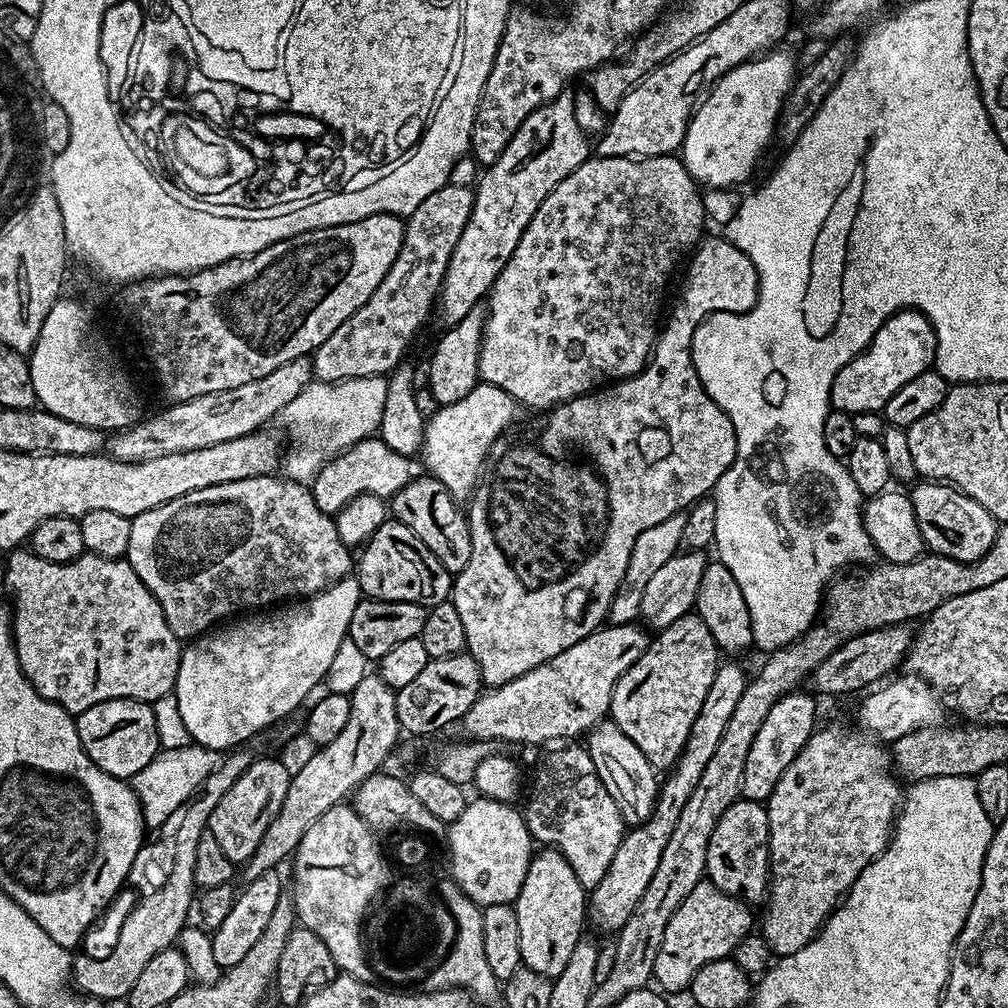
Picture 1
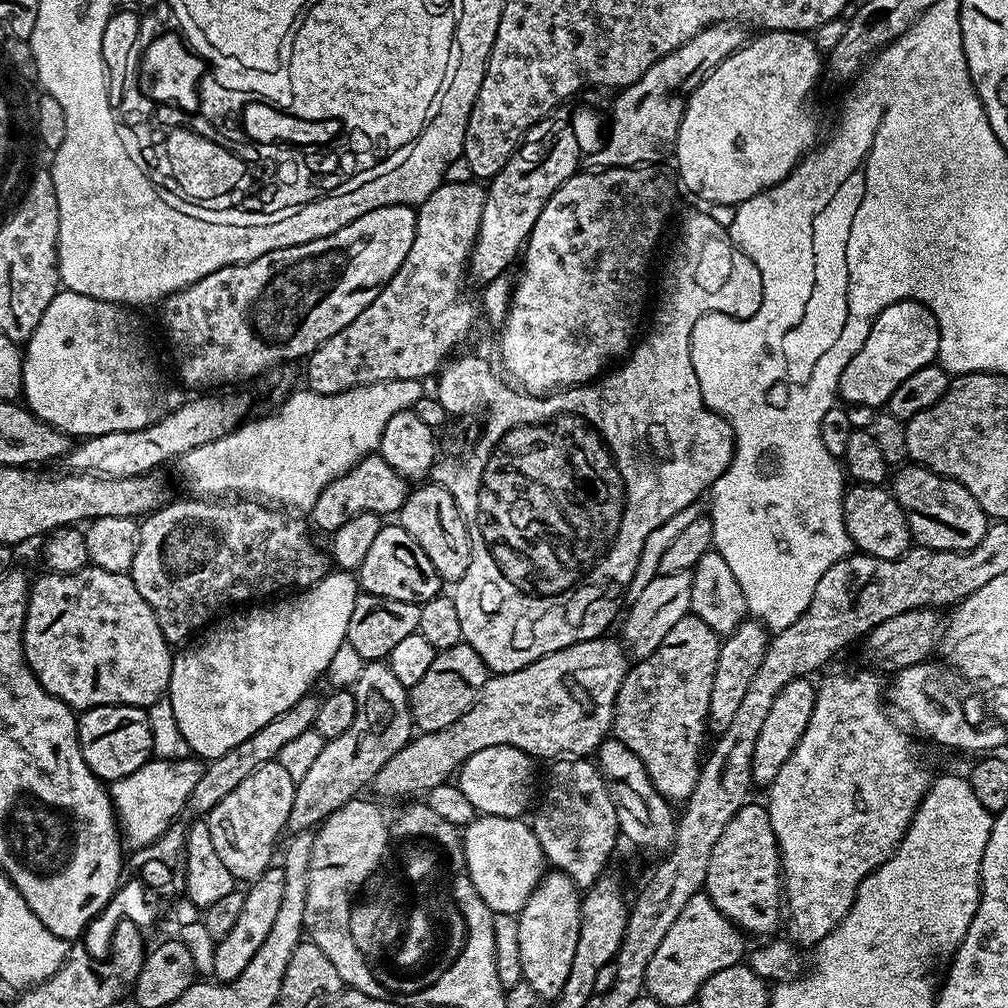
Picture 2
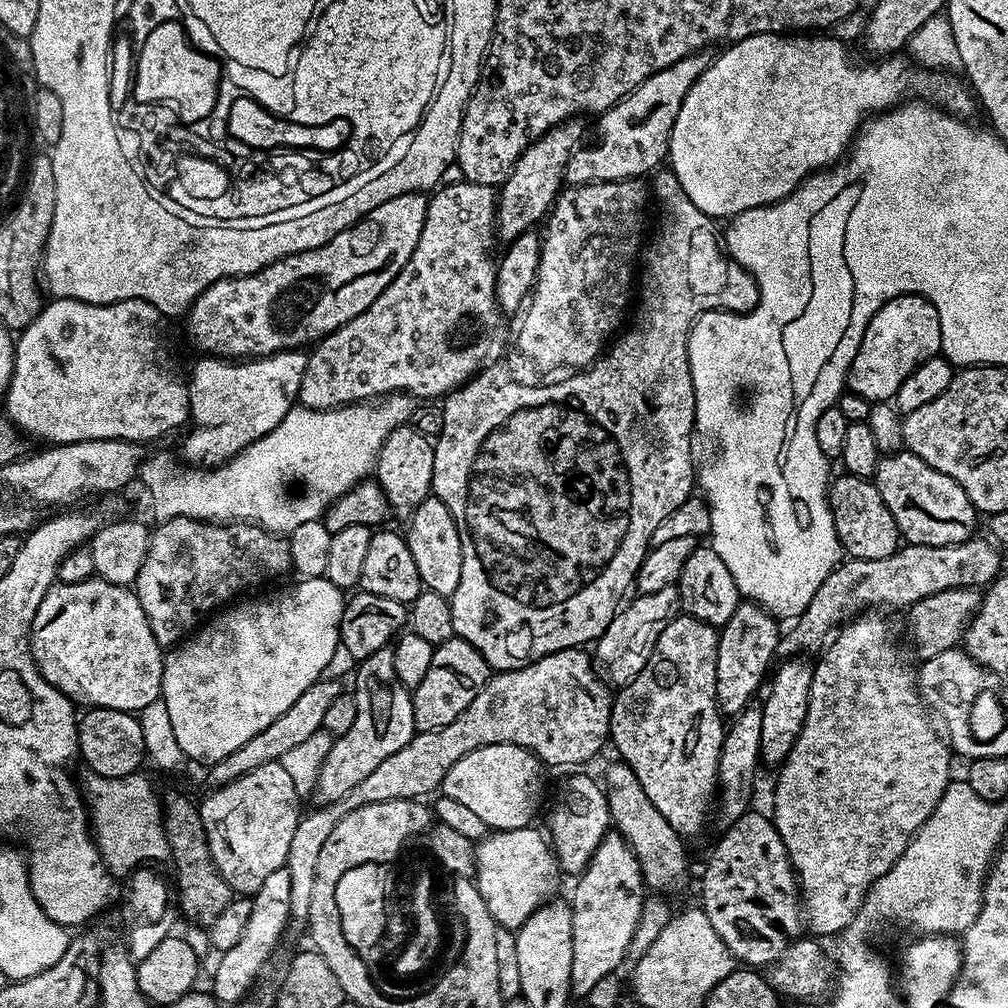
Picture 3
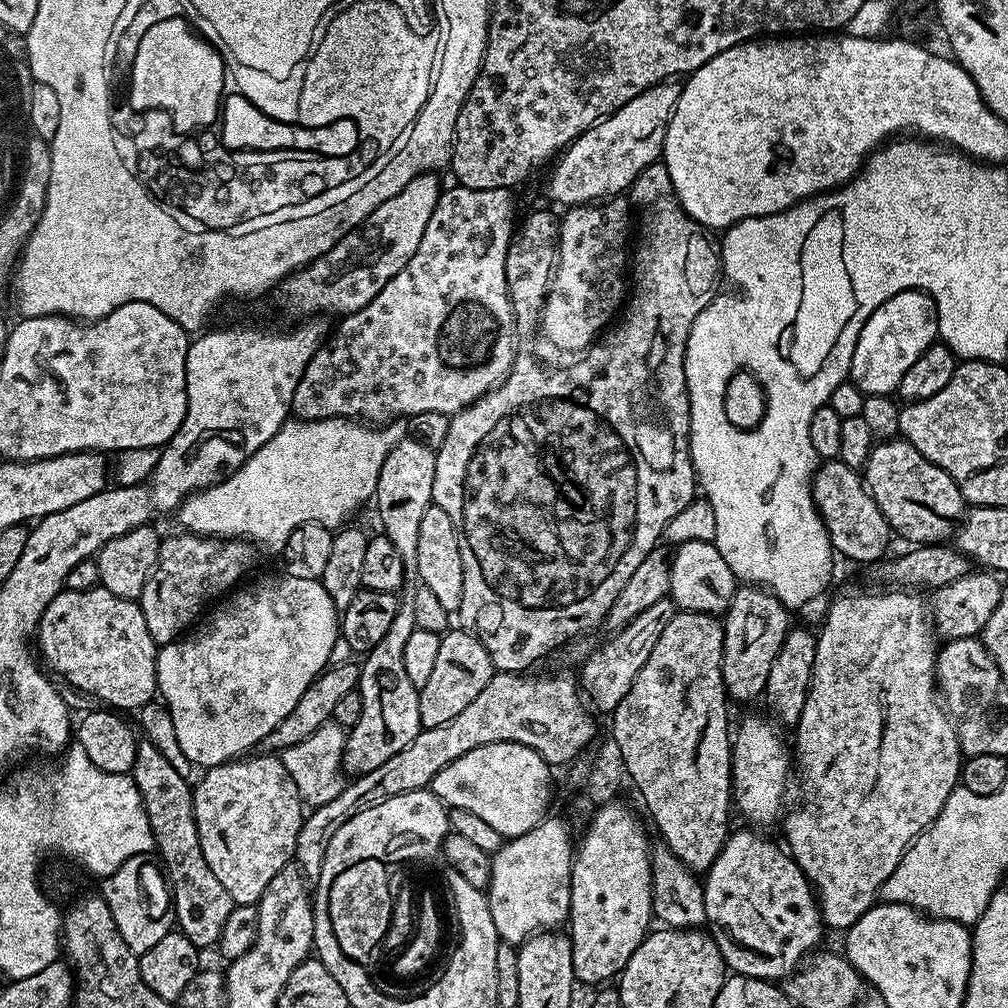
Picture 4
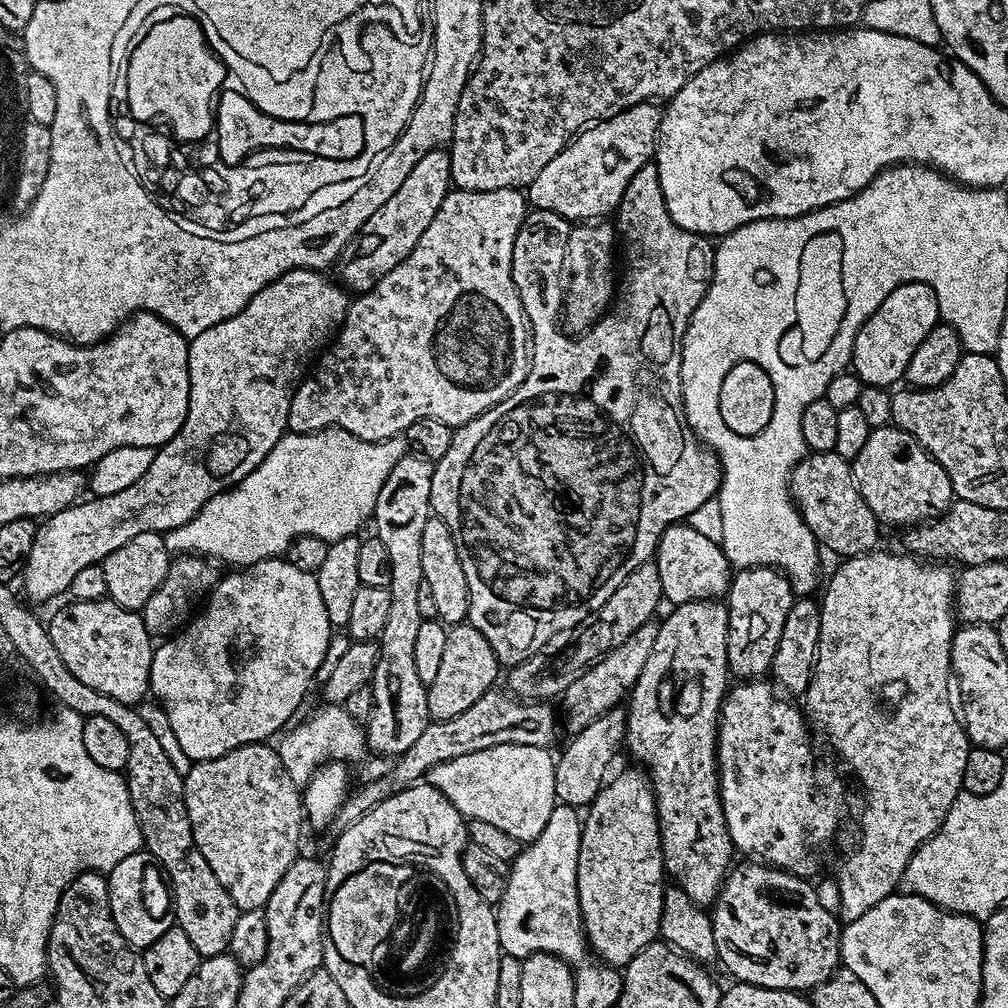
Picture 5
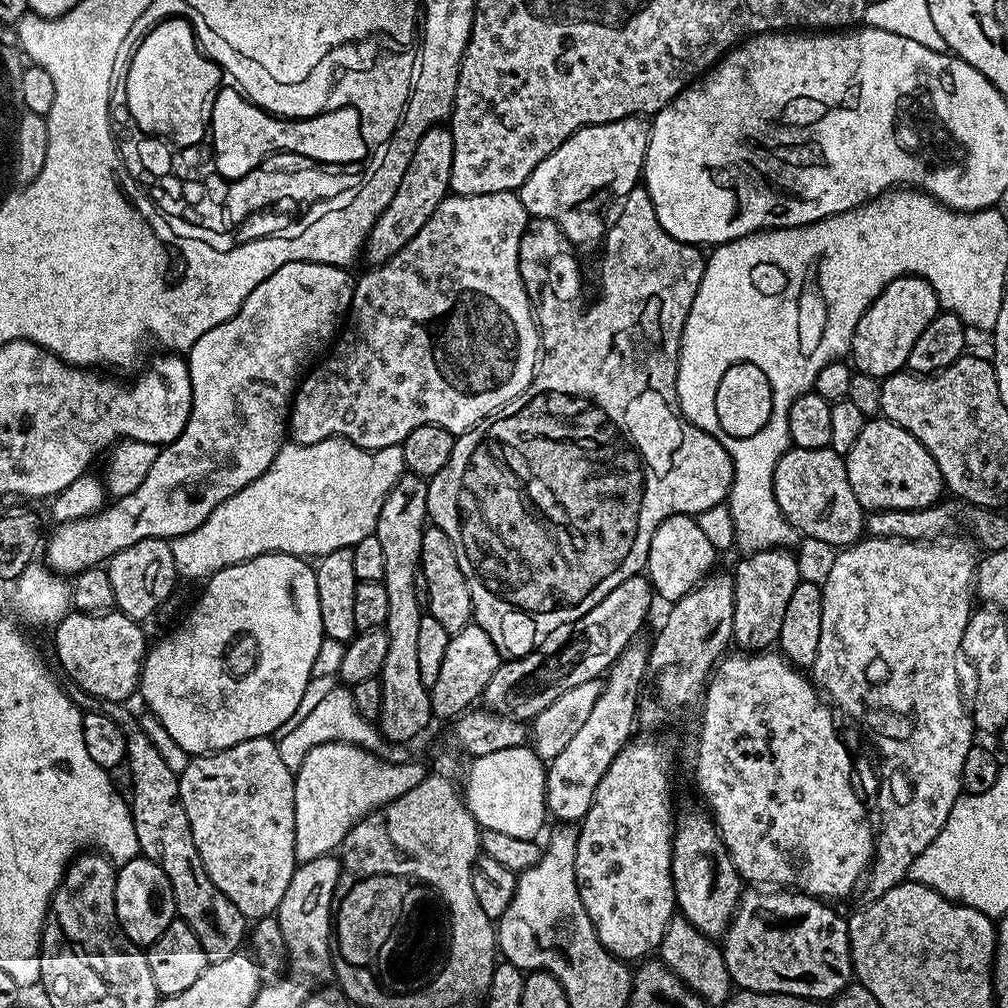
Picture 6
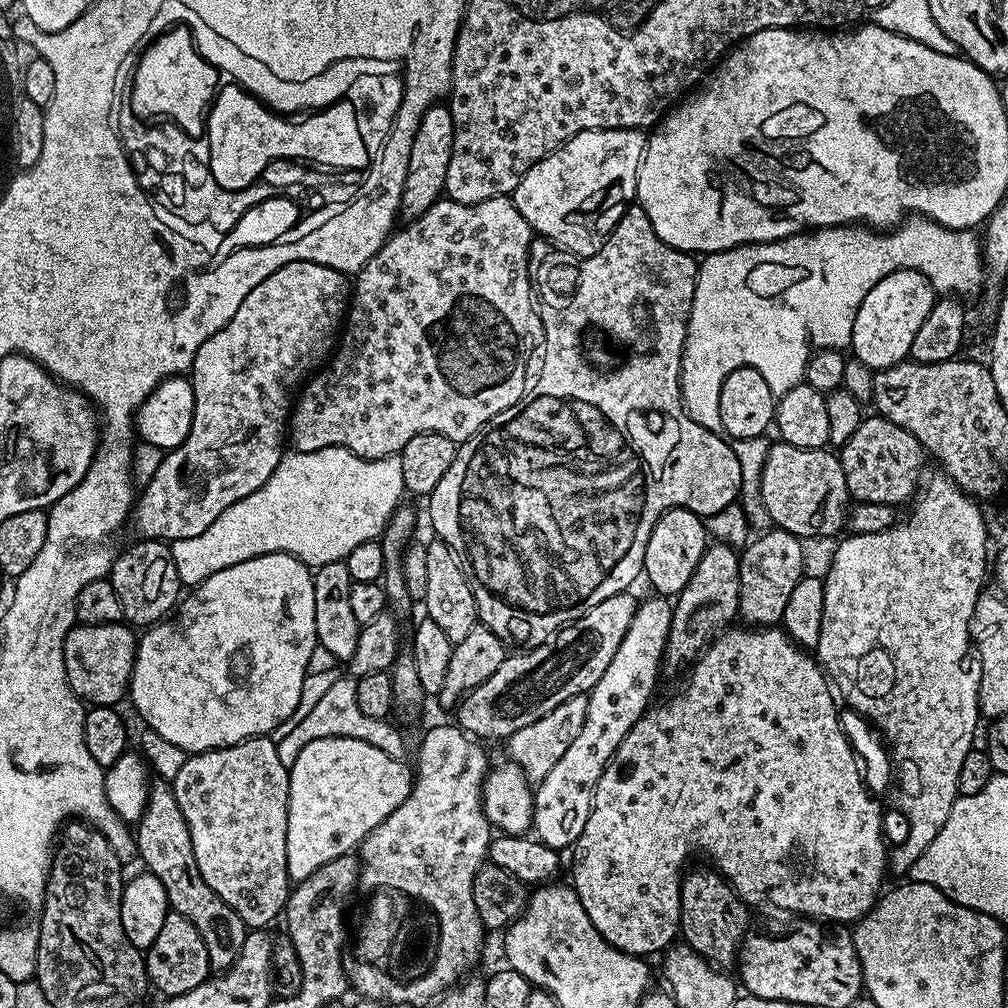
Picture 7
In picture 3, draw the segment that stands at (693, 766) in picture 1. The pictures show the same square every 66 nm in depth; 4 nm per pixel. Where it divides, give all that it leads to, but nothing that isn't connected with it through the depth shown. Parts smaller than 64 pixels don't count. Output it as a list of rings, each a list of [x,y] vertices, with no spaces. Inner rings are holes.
[[[742,602],[738,610],[734,610],[734,618],[719,629],[716,701],[725,717],[739,716],[755,701],[752,699],[756,691],[765,687],[766,677],[777,659],[776,647],[782,635],[782,628],[776,624],[779,624],[777,617],[771,616],[761,604]]]

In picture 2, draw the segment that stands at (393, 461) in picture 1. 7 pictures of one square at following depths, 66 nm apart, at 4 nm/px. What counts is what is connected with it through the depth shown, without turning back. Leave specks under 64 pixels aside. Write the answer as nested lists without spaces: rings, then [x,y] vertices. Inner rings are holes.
[[[378,452],[370,453],[346,474],[340,475],[338,479],[323,488],[317,502],[310,510],[310,516],[325,534],[331,534],[359,513],[375,512],[379,516],[399,513],[409,491],[407,481],[394,471]]]

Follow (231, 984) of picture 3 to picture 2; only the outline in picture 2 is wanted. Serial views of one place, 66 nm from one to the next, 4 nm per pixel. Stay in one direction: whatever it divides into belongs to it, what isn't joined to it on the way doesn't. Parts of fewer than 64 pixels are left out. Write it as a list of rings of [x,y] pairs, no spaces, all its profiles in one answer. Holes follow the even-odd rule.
[[[270,866],[257,880],[251,881],[244,892],[242,911],[238,913],[238,919],[234,922],[230,934],[226,938],[215,941],[212,950],[211,975],[217,981],[227,982],[236,980],[242,970],[246,970],[250,958],[258,954],[258,946],[266,940],[266,934],[270,934],[270,926],[274,926],[274,917],[278,914],[278,906],[282,903],[282,886],[284,885],[284,869],[280,866]]]

